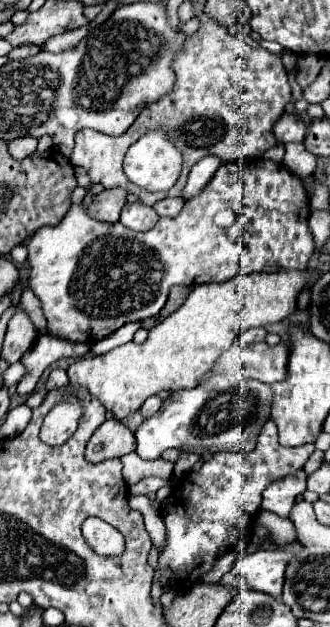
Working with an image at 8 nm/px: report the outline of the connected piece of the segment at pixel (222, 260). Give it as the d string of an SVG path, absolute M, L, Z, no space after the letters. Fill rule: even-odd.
M252 158L248 162L240 160L240 164L226 162L216 170L214 178L196 198L184 202L184 208L176 218L160 218L148 232L132 232L120 222L98 222L86 214L84 206L72 206L58 226L40 228L32 236L28 244L28 284L42 302L48 332L52 336L92 344L128 322L140 322L156 316L168 298L168 290L176 284L194 286L206 282L226 282L240 272L252 274L276 266L284 270L304 270L314 252L314 236L310 234L306 222L308 214L310 202L306 198L304 184L284 164L264 158ZM226 210L234 214L234 220L224 228L216 220Z

